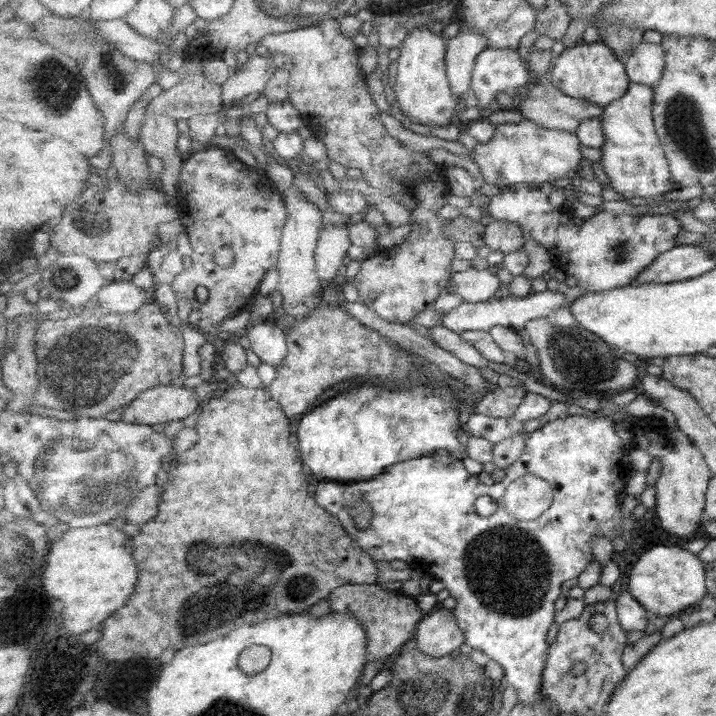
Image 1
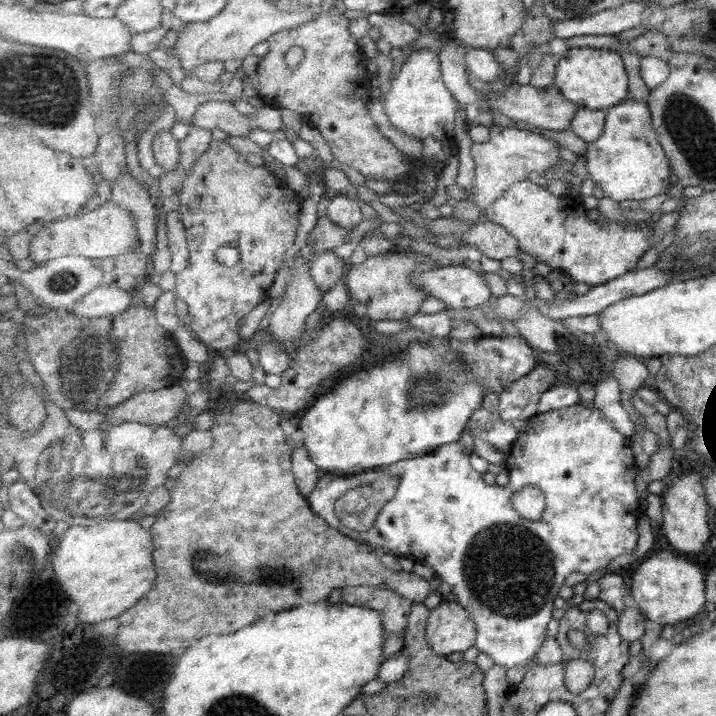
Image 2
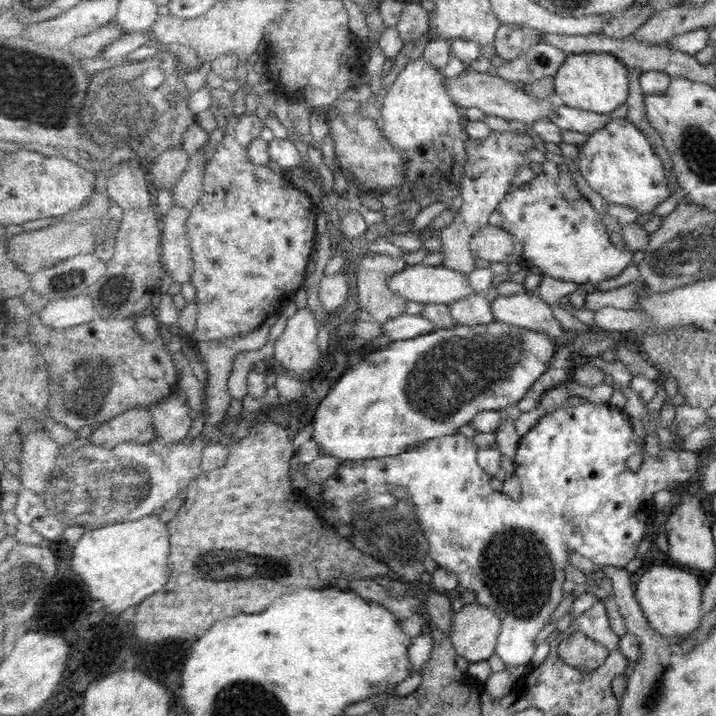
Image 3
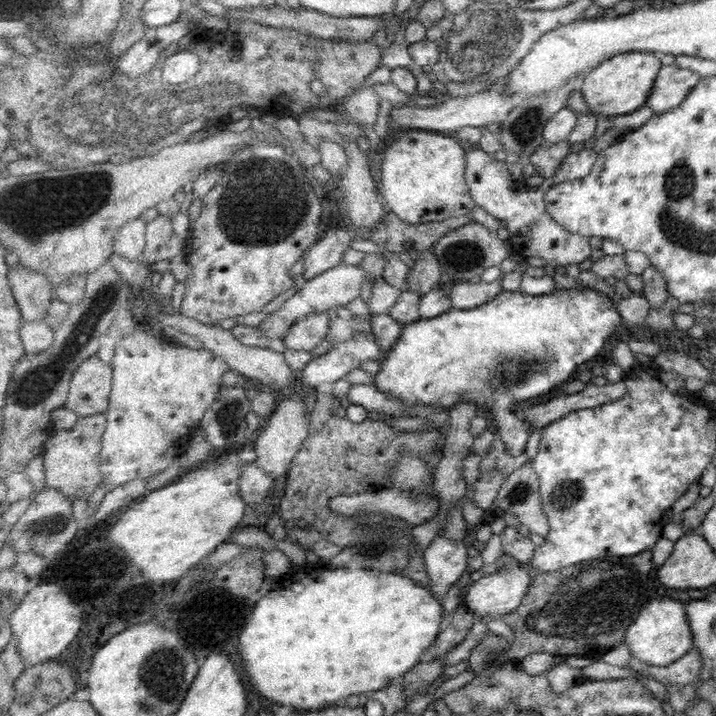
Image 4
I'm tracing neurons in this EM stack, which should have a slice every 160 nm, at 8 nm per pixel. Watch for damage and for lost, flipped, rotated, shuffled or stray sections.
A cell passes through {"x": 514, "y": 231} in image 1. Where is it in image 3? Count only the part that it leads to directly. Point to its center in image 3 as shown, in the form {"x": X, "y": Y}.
{"x": 493, "y": 244}

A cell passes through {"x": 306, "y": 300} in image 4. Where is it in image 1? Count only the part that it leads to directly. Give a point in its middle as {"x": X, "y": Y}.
{"x": 474, "y": 286}

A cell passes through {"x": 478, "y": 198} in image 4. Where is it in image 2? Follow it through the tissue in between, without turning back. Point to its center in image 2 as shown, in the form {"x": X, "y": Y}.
{"x": 554, "y": 231}

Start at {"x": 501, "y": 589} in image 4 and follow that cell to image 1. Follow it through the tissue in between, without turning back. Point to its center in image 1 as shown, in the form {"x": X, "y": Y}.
{"x": 440, "y": 634}

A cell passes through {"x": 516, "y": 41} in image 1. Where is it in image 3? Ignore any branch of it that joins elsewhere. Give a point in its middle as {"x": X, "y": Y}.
{"x": 464, "y": 11}

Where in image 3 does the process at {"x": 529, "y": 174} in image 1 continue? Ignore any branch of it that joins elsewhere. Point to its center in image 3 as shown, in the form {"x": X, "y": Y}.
{"x": 491, "y": 165}

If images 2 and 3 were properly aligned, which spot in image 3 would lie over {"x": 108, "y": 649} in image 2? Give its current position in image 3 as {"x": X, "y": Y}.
{"x": 116, "y": 648}

